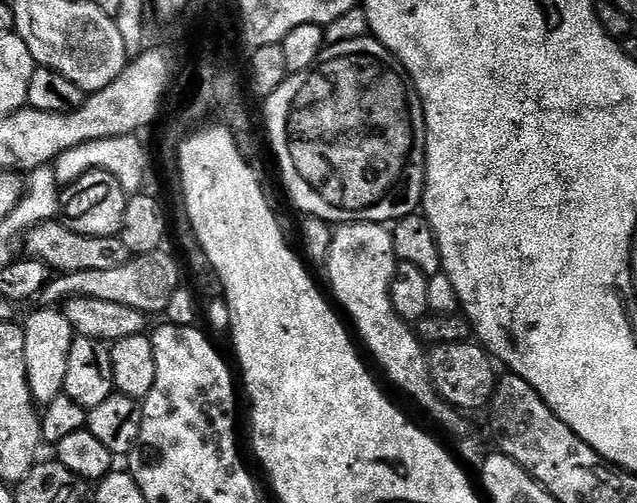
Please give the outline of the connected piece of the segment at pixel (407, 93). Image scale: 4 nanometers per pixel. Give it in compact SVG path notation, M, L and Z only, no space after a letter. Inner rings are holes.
M367 36L348 40L344 44L335 46L327 45L322 51L322 57L318 59L311 70L305 70L299 74L290 74L264 100L266 106L266 130L270 133L270 146L278 157L278 166L282 169L282 182L290 193L290 198L303 211L303 215L312 218L323 218L331 224L345 224L347 222L380 222L393 224L399 218L415 213L422 206L422 198L426 192L426 117L422 107L422 98L416 92L414 81L410 74L400 64L400 60L384 44L380 44L377 38Z

